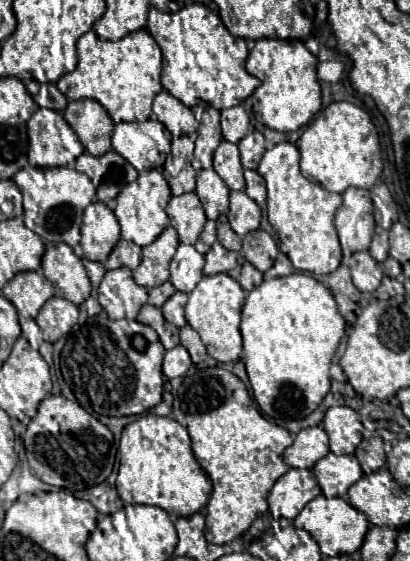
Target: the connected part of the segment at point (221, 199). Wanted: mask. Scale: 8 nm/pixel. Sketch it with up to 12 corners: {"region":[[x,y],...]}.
{"region":[[199,170],[195,194],[209,220],[229,210],[229,188],[215,170]]}

